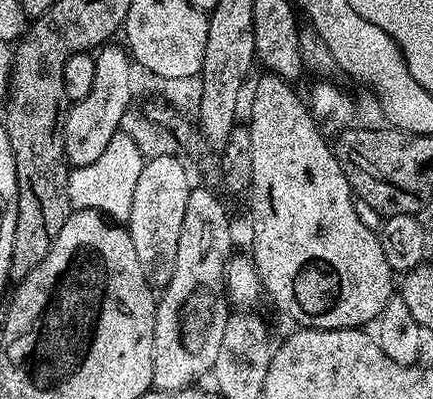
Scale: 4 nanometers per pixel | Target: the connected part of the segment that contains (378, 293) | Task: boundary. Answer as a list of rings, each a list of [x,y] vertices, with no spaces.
[[[266,72],[261,75],[263,78],[254,86],[254,95],[250,98],[250,119],[248,125],[250,135],[252,136],[252,180],[248,191],[250,198],[250,222],[254,225],[254,254],[252,261],[258,269],[258,278],[262,282],[262,288],[265,297],[270,297],[292,321],[298,322],[299,327],[309,328],[311,330],[353,330],[355,328],[369,327],[379,316],[381,310],[387,304],[390,297],[396,294],[395,271],[391,270],[387,257],[381,247],[378,234],[374,230],[370,231],[366,227],[364,219],[358,215],[358,210],[354,207],[356,195],[351,190],[344,172],[340,168],[338,158],[334,154],[331,143],[326,143],[327,135],[320,129],[319,123],[310,112],[310,107],[302,98],[293,90],[291,83],[285,78]]]

